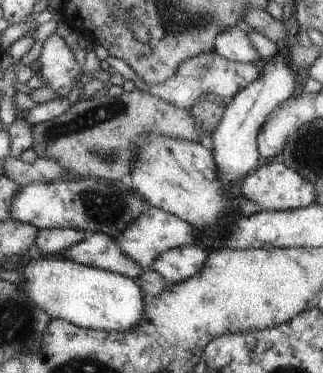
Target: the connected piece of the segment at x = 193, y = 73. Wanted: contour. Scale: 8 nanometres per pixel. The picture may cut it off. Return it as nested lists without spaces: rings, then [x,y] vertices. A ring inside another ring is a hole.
[[[215,51],[212,52],[202,52],[190,60],[184,60],[182,66],[178,66],[178,72],[162,82],[162,84],[150,85],[143,82],[126,62],[119,59],[113,59],[109,57],[107,59],[108,64],[112,72],[119,74],[122,80],[131,80],[136,85],[136,89],[141,92],[149,93],[151,96],[156,96],[156,98],[164,100],[165,102],[177,105],[178,108],[189,110],[194,107],[196,102],[206,96],[206,94],[213,94],[219,96],[220,98],[233,98],[248,86],[252,84],[254,80],[258,80],[260,76],[260,66],[259,64],[240,64],[240,62],[230,62],[226,58],[222,58],[220,54]]]

